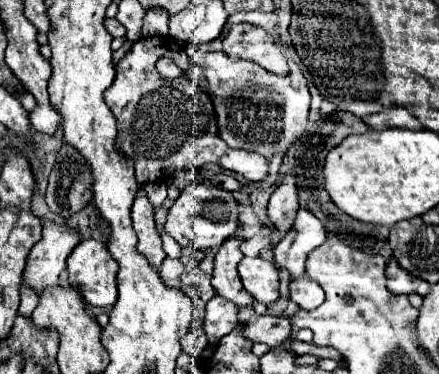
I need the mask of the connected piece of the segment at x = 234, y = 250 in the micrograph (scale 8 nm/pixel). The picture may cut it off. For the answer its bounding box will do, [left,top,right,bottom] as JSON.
[211,237,251,307]

